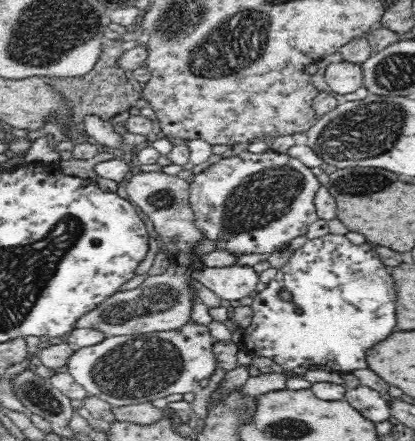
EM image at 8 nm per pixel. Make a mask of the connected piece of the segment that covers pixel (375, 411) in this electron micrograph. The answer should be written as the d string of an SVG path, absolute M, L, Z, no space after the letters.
M362 385L356 389L350 388L345 393L345 399L350 406L374 425L386 421L391 415L386 401L380 397L378 391L370 389L370 387Z

